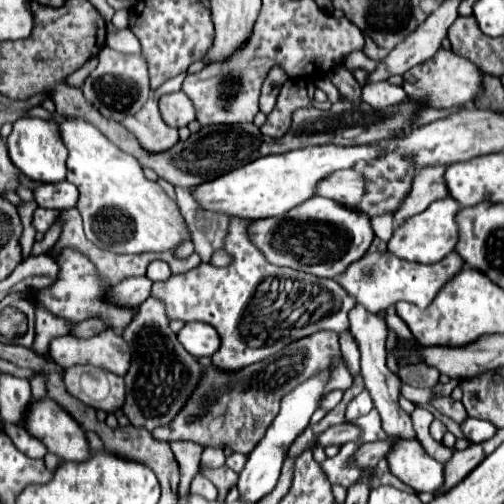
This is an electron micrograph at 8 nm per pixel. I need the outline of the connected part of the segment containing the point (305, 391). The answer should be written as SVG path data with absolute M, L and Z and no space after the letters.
M335 359L333 365L329 367L329 371L323 371L321 375L315 375L311 381L301 383L301 387L295 387L289 395L285 395L285 399L281 401L281 411L275 417L275 421L269 425L265 437L257 443L257 447L251 451L245 469L239 475L239 501L243 503L257 503L261 497L265 497L267 493L273 491L273 487L277 485L279 473L281 473L281 465L285 459L285 451L289 449L289 445L293 443L293 439L309 425L311 415L317 409L317 403L333 389L341 389L345 391L347 387L351 387L353 377L347 371L343 359Z

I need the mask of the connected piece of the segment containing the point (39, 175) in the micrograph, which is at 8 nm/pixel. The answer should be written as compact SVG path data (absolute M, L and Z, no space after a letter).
M17 119L13 123L13 131L7 139L9 147L9 157L13 165L33 181L43 181L43 183L57 183L67 177L67 167L65 167L65 145L61 143L61 137L57 135L57 125L53 121L43 121L43 119Z

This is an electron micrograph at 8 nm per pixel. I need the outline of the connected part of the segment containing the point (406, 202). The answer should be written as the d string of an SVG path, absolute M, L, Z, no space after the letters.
M429 167L429 171L419 171L413 177L411 191L405 195L405 199L401 201L399 209L393 215L393 221L395 221L397 227L405 219L425 211L439 197L443 199L443 197L449 195L449 191L445 187L445 181L443 181L443 173L445 173L443 167Z

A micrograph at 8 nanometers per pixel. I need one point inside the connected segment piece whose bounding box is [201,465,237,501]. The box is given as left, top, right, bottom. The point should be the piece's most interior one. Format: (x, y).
(223, 477)

